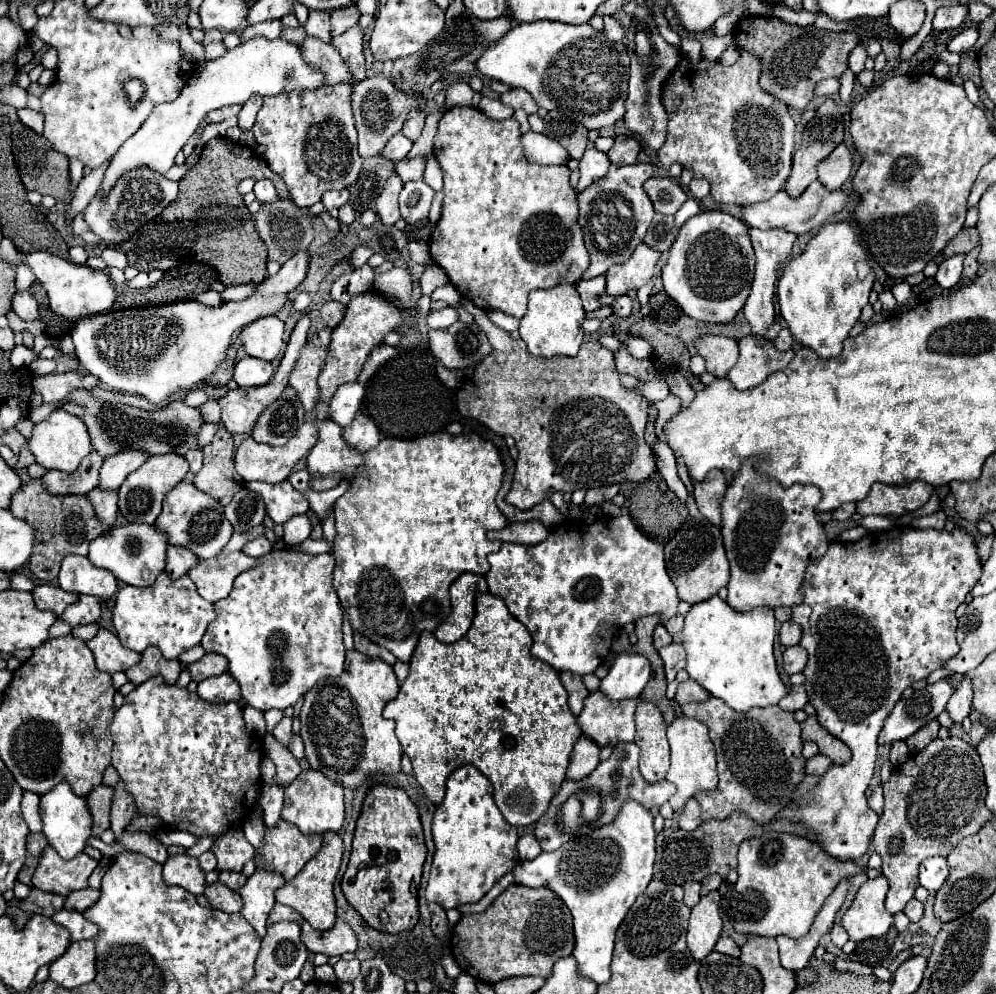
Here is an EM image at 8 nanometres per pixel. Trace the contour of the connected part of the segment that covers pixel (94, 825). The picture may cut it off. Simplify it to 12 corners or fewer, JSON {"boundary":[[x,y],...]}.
{"boundary":[[97,786],[87,796],[91,834],[109,830],[113,788]]}

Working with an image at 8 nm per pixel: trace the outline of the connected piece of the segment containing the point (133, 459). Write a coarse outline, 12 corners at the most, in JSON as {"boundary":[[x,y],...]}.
{"boundary":[[125,450],[107,458],[99,470],[101,490],[119,490],[127,474],[147,456]]}

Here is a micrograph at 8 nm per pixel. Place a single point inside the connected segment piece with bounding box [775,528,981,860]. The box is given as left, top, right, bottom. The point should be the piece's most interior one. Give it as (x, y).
(878, 614)

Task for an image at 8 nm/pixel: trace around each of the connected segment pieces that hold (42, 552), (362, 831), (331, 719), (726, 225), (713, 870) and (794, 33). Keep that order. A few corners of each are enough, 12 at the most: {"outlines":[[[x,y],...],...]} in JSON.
{"outlines":[[[41,480],[9,510],[35,526],[29,568],[55,580],[67,554],[103,534],[87,496],[51,496]],[[395,786],[367,792],[341,880],[387,934],[419,922],[427,848]],[[357,650],[305,694],[305,758],[343,788],[401,772],[393,668]],[[687,220],[665,292],[701,322],[731,322],[751,290],[749,226]],[[745,814],[693,832],[669,830],[655,876],[683,886],[737,868],[737,848],[763,834]],[[749,16],[741,50],[763,60],[759,84],[789,108],[841,78],[859,44],[827,32]]]}

